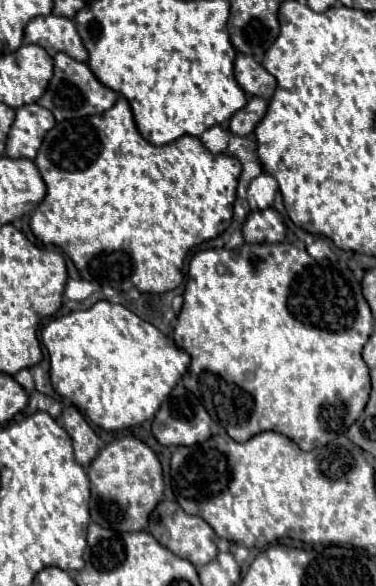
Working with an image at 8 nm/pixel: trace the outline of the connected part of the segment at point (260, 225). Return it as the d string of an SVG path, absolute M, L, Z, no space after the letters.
M275 208L251 212L241 230L245 242L281 242L285 238L285 226Z

